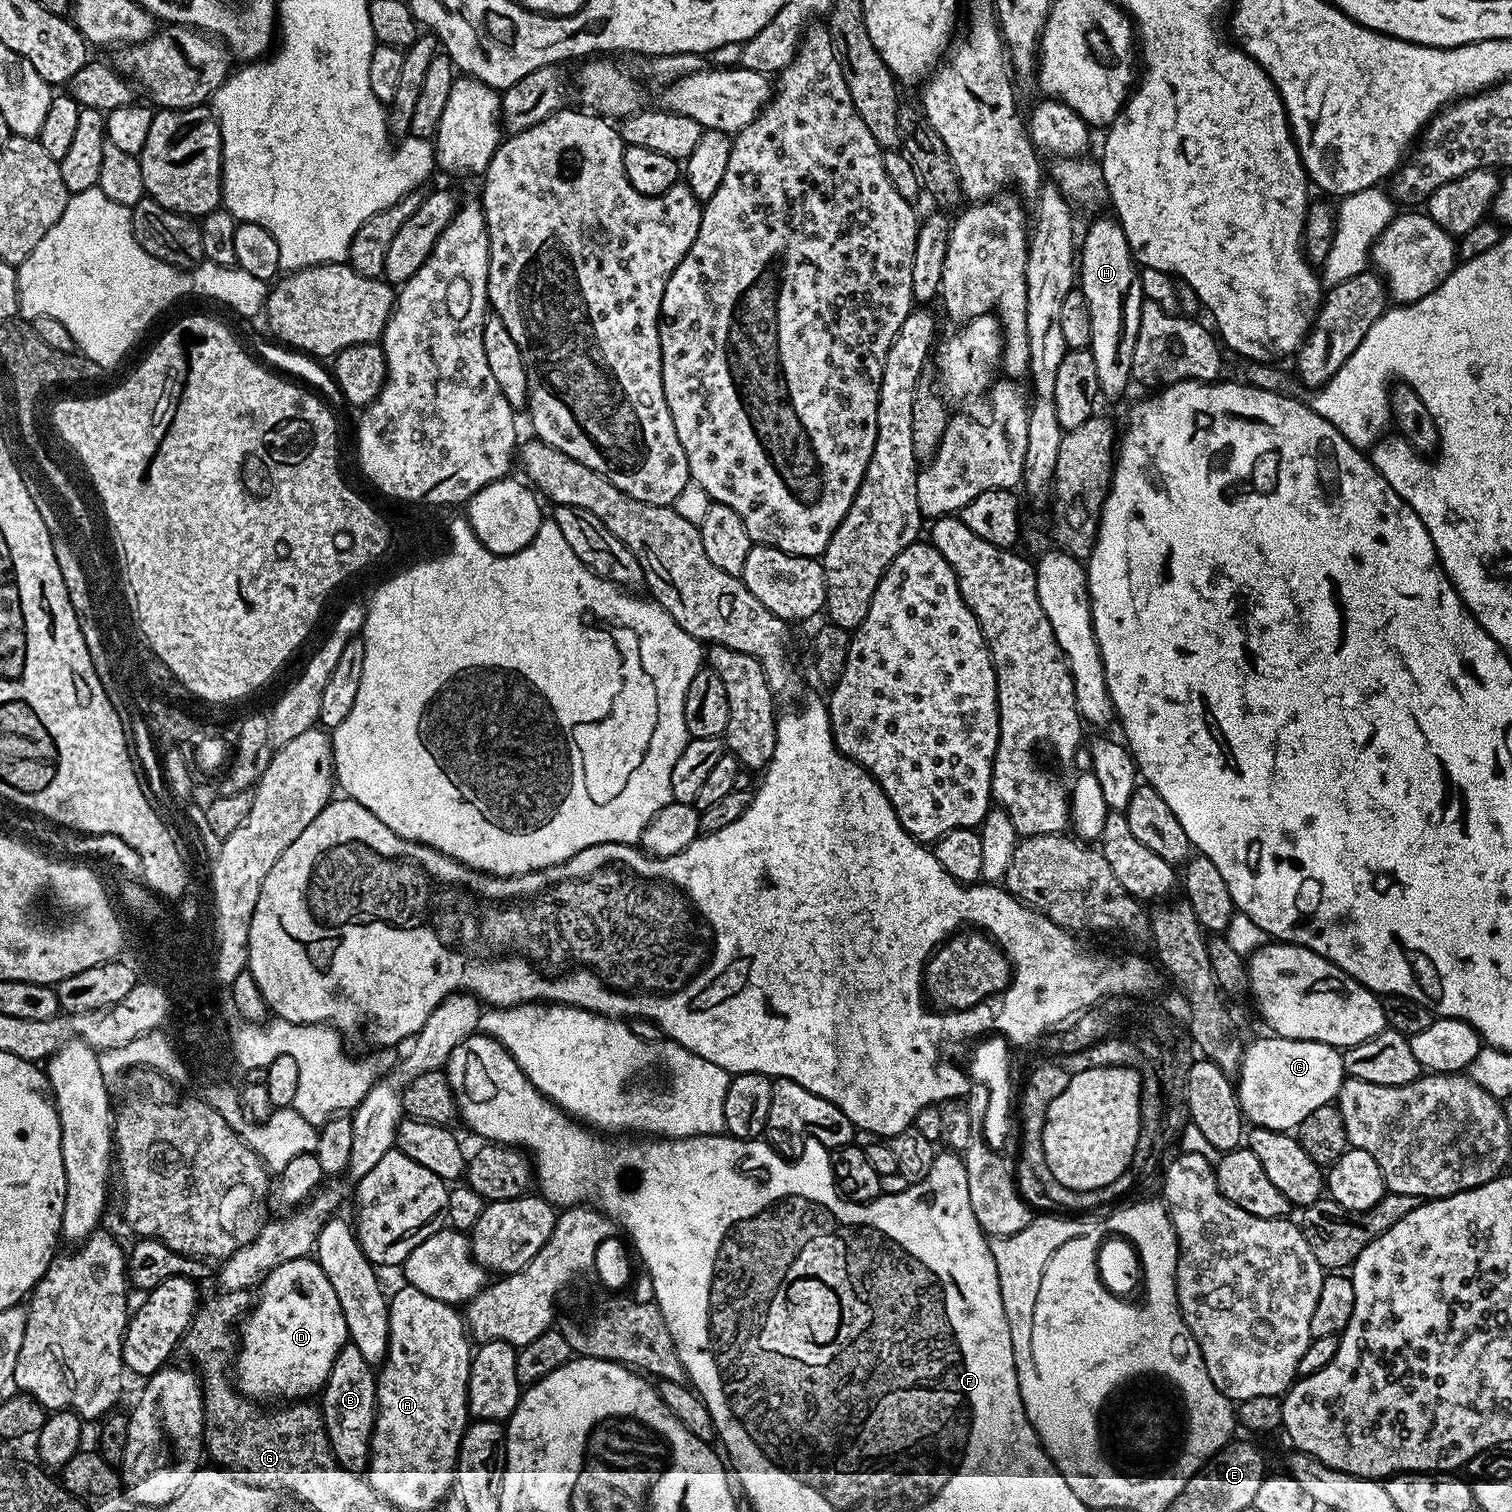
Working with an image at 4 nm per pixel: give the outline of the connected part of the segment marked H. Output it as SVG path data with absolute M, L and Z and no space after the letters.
M1112 218L1112 220L1096 220L1088 228L1088 233L1083 233L1082 243L1078 248L1078 287L1082 290L1082 294L1086 294L1086 302L1090 305L1090 334L1092 335L1092 342L1090 351L1094 358L1094 366L1098 370L1098 382L1100 383L1100 391L1106 397L1120 396L1127 390L1128 384L1133 383L1132 378L1132 363L1134 362L1134 342L1138 342L1138 322L1140 321L1140 311L1144 305L1145 297L1143 288L1140 285L1140 273L1138 271L1138 264L1133 259L1132 247L1128 244L1128 239L1124 233L1124 227L1119 222L1119 219Z

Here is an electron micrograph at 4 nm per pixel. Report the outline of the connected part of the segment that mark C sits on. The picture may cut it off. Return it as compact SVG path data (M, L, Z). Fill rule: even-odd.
M1267 1035L1245 1045L1236 1075L1237 1096L1241 1112L1251 1125L1290 1132L1311 1111L1335 1101L1346 1079L1344 1057L1328 1043Z

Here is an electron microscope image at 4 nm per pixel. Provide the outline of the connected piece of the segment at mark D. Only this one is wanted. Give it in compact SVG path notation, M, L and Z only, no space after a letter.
M305 1258L294 1262L282 1262L258 1286L260 1297L255 1297L250 1311L238 1328L238 1347L234 1353L234 1382L241 1393L251 1400L258 1398L282 1398L284 1402L296 1402L312 1398L323 1389L329 1378L336 1355L349 1343L346 1319L338 1304L334 1286L322 1274L322 1266L315 1259Z

